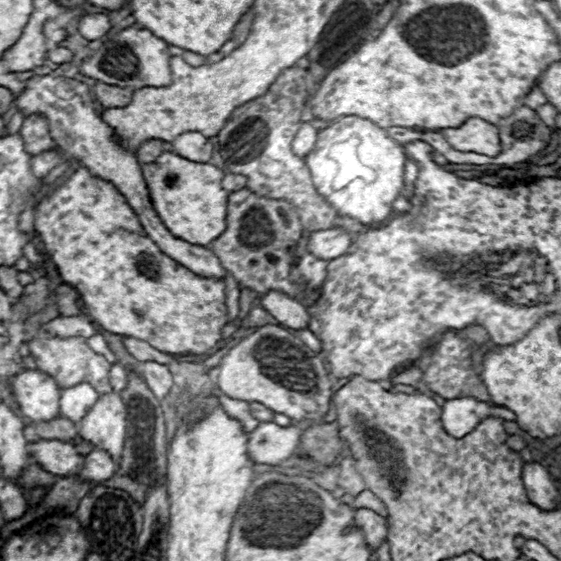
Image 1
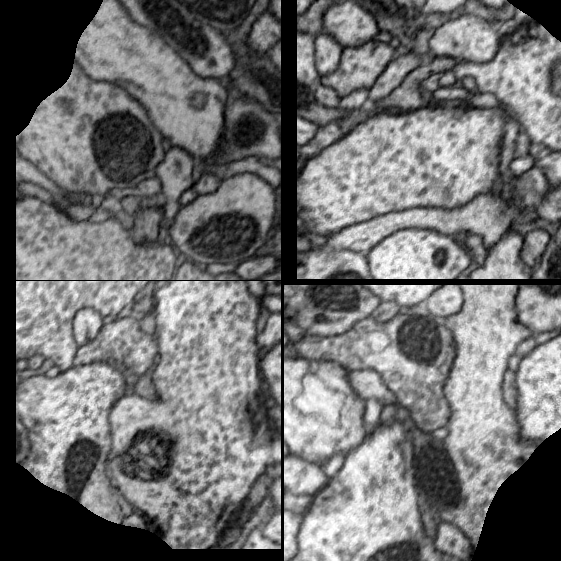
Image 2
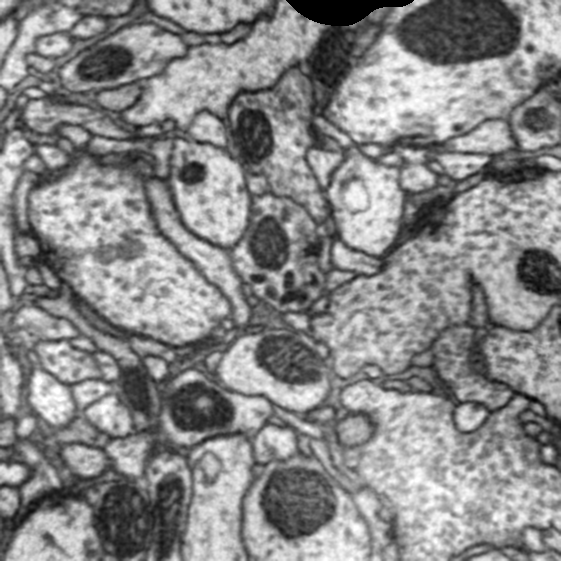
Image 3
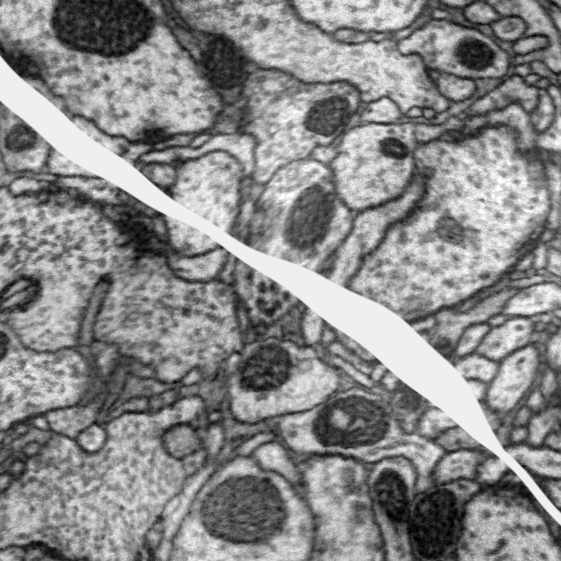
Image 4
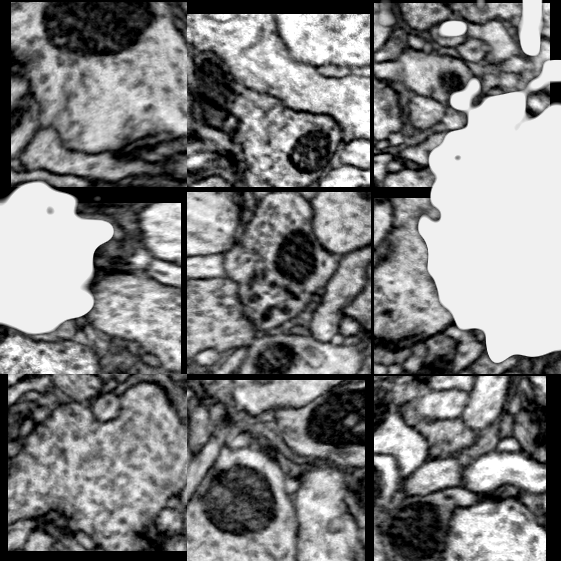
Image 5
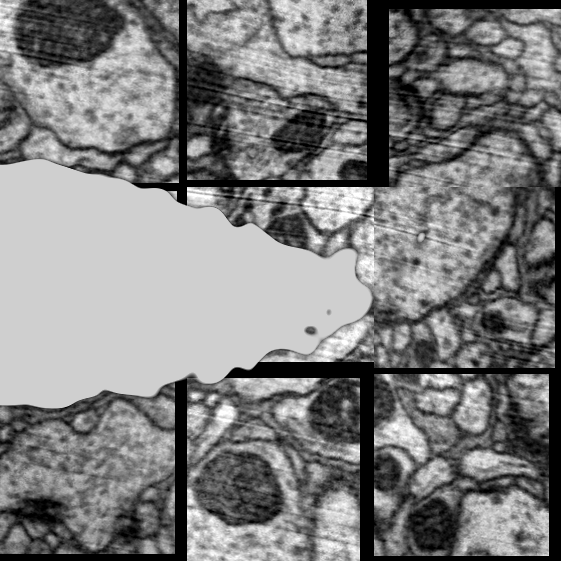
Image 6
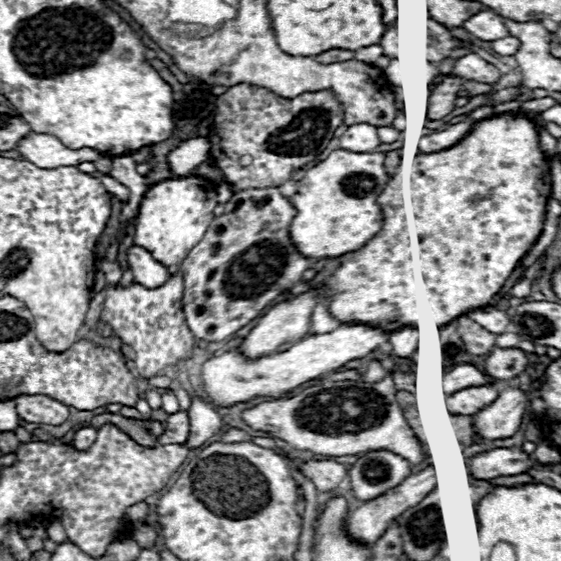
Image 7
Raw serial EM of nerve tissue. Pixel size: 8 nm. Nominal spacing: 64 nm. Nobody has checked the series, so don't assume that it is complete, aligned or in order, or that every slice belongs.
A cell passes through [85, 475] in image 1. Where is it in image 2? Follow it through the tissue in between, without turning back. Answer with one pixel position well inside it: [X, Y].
[268, 27]

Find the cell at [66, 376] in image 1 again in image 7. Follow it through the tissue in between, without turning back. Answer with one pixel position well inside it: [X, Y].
[504, 364]

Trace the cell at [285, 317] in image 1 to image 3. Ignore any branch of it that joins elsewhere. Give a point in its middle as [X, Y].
[300, 321]

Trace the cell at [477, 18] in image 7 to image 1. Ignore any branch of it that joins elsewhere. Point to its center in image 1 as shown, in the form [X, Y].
[96, 26]

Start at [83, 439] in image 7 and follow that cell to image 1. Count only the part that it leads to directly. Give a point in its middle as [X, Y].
[459, 418]

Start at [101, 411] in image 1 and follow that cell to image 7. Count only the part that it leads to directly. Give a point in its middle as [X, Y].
[466, 403]

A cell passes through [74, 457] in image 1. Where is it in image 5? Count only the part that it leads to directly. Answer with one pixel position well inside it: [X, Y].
[443, 472]

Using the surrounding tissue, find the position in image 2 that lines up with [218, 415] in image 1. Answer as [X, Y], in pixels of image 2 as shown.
[228, 152]

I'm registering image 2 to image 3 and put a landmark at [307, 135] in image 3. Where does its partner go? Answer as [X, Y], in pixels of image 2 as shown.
[387, 396]

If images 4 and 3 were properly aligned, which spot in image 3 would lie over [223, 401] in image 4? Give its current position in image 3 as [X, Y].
[330, 390]

